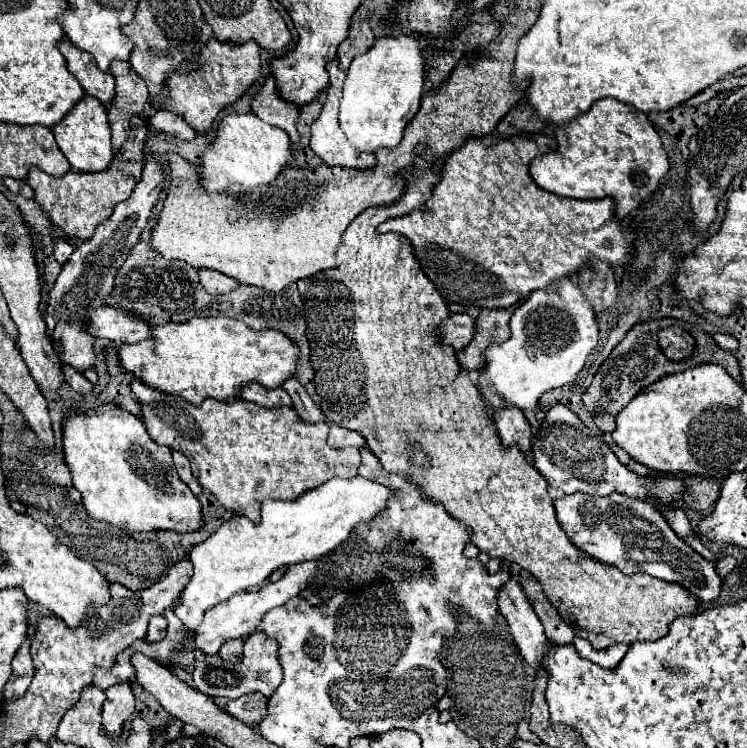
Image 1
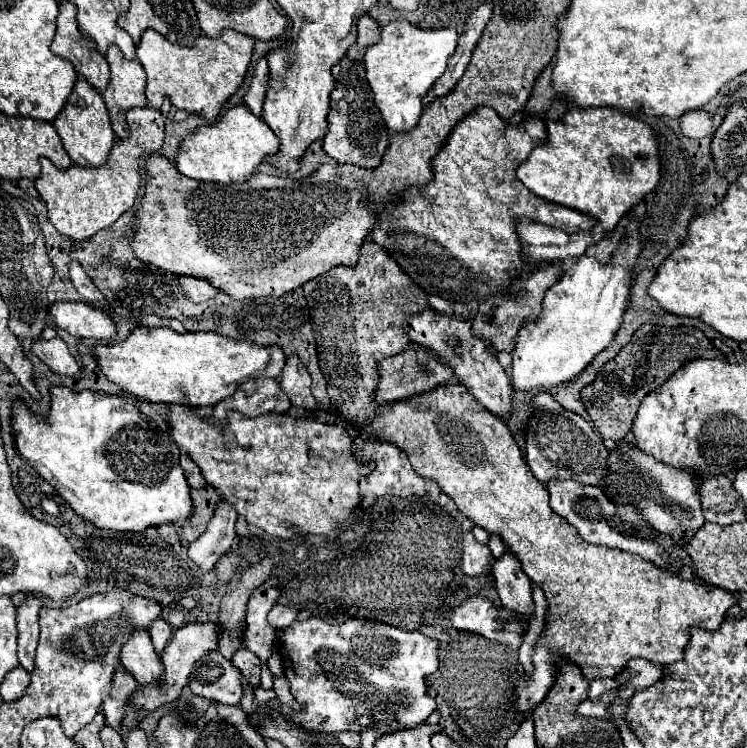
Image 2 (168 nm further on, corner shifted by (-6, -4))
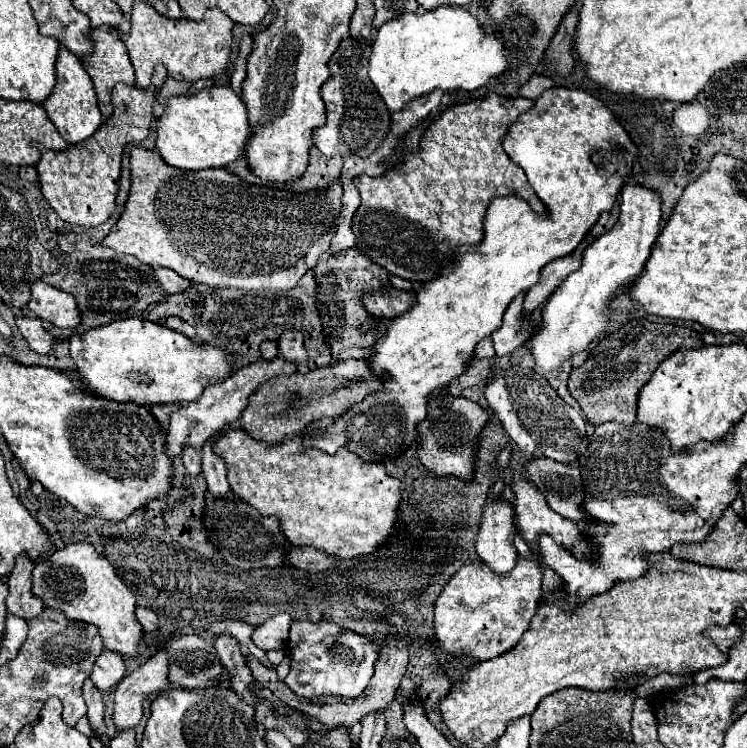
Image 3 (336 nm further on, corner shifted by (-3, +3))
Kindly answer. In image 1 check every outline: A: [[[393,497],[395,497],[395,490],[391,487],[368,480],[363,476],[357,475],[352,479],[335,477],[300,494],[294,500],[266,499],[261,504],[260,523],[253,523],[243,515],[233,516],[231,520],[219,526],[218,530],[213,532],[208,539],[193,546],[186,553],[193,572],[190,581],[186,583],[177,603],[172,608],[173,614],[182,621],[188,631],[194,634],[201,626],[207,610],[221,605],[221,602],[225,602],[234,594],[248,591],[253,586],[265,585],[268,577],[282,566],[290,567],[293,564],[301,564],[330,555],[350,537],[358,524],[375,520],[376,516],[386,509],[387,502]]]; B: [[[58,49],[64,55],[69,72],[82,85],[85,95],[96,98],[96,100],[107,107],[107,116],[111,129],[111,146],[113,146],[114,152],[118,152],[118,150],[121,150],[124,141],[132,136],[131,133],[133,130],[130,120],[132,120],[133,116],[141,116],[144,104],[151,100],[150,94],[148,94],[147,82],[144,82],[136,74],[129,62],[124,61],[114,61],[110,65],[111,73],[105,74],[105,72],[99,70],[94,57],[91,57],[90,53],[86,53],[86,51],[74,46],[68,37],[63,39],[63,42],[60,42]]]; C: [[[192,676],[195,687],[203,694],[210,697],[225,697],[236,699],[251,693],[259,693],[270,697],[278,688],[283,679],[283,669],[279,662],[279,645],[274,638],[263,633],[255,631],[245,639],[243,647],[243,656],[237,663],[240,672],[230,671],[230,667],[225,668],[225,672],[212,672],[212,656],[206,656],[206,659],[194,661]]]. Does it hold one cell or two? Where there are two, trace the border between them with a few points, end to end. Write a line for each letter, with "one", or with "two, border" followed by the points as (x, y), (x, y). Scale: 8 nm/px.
A: one
B: two, border (111, 73), (115, 85), (113, 98), (108, 107)
C: one

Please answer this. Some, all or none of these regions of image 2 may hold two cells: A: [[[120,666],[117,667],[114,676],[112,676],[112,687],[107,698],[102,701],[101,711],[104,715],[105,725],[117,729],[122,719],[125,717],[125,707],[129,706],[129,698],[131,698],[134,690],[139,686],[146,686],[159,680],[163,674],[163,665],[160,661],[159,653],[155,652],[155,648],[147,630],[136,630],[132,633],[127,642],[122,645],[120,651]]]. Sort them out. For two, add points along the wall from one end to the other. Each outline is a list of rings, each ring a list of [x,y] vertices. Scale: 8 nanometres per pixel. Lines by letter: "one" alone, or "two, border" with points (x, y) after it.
A: two, border (120, 666), (131, 675), (139, 685)

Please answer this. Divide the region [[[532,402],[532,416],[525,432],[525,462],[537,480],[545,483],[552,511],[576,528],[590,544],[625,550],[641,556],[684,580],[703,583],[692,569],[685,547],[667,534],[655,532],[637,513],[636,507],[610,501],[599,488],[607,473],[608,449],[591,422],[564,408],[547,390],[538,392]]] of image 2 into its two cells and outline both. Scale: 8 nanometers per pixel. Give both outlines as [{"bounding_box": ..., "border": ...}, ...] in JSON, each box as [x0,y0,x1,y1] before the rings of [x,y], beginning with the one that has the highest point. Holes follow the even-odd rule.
[{"bounding_box":[525,390,608,485],"border":[[[547,390],[538,392],[532,402],[532,416],[525,432],[525,462],[540,482],[551,479],[599,485],[607,473],[608,449],[591,422],[564,408]]]},{"bounding_box":[545,479,703,583],"border":[[[551,479],[551,481],[545,482],[545,485],[549,492],[549,503],[552,511],[574,526],[585,542],[637,554],[643,560],[649,560],[660,569],[667,570],[667,572],[684,580],[703,583],[703,580],[694,573],[691,559],[689,559],[685,547],[676,544],[674,539],[669,538],[667,534],[655,532],[641,518],[641,514],[637,513],[636,507],[622,506],[610,501],[599,485],[581,485],[577,481],[563,481],[561,479]]]}]

